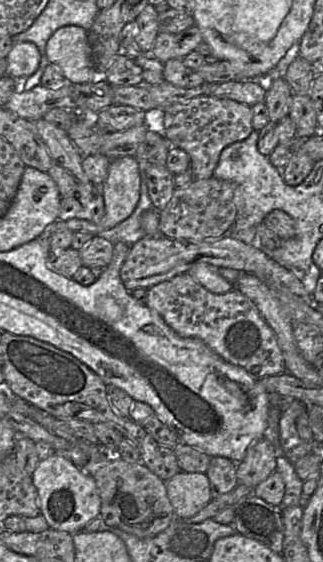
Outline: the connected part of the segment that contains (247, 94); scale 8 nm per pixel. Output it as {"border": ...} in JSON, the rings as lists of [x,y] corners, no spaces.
{"border":[[[252,80],[212,83],[209,96],[227,98],[249,107],[264,102],[266,90]]]}

